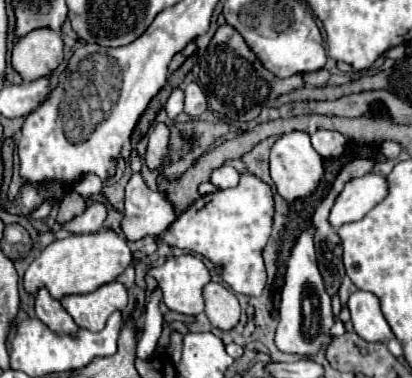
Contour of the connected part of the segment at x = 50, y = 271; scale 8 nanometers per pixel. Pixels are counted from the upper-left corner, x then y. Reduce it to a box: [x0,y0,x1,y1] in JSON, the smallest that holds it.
[24,229,130,299]

